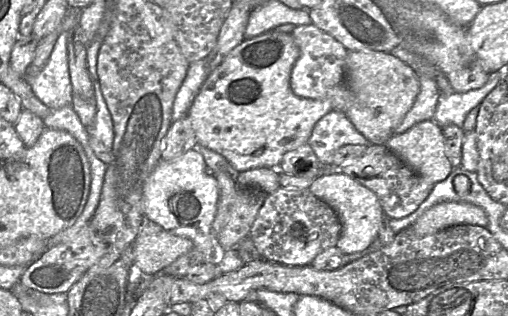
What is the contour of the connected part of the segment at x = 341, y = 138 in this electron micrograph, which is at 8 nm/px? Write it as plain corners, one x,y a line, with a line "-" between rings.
334,109
315,124
307,144
324,166
331,165
333,154
342,146
371,145
343,112

